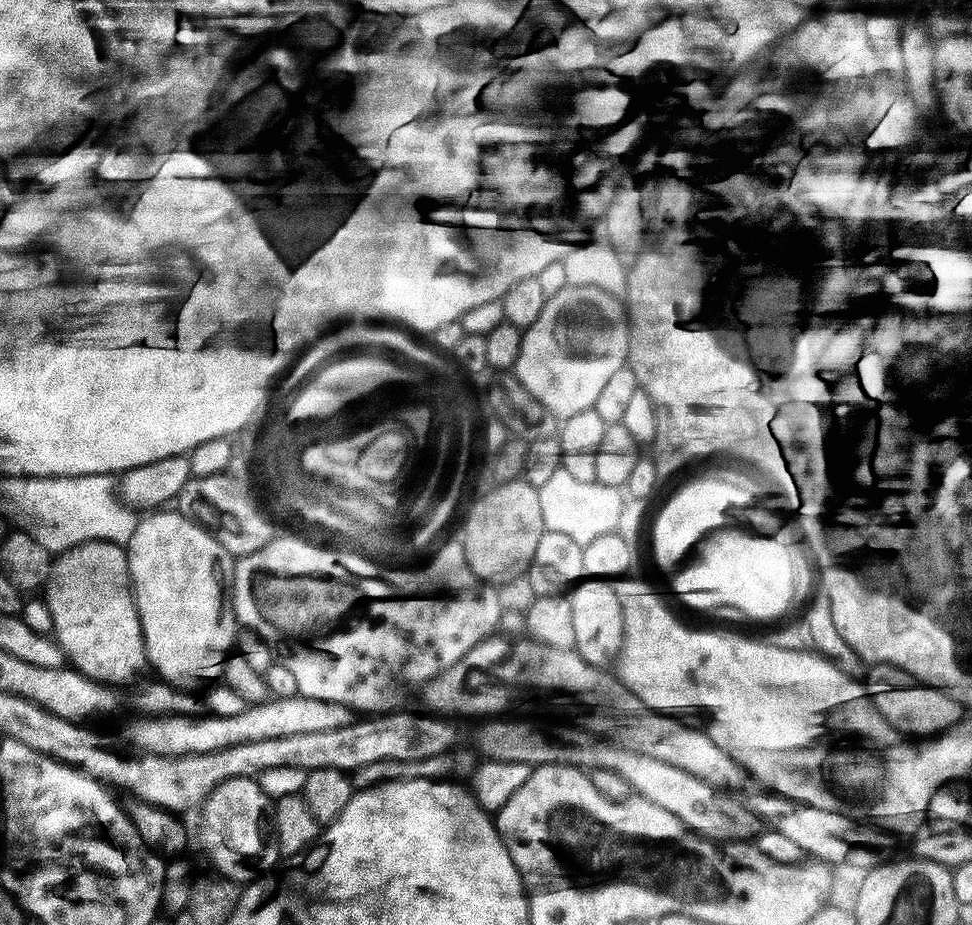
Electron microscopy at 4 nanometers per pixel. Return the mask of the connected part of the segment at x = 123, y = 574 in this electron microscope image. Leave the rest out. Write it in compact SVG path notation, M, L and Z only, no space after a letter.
M91 540L74 546L69 552L59 553L51 561L47 581L42 588L42 599L48 605L52 619L51 635L60 643L67 663L83 676L97 680L100 684L124 686L127 680L134 679L146 668L148 655L144 652L140 615L128 574L128 553L121 545Z

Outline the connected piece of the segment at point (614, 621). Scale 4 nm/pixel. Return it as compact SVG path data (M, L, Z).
M584 578L567 593L570 602L570 622L574 626L574 650L595 668L611 669L619 661L624 641L622 602L618 602L615 583L607 579Z

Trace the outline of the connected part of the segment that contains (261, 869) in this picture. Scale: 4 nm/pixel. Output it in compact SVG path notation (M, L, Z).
M232 777L213 788L211 794L205 798L200 815L200 844L208 855L208 860L213 864L215 871L225 880L237 882L251 882L266 872L272 871L281 859L278 850L276 827L272 821L273 801L260 789L259 783L253 777Z

